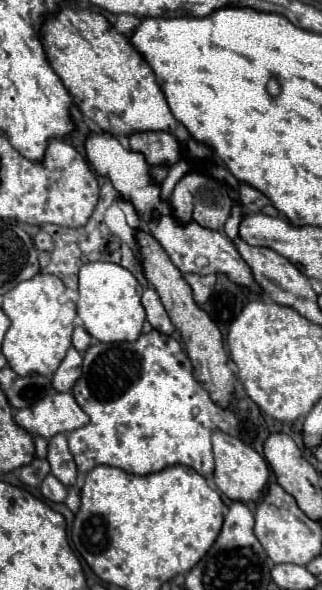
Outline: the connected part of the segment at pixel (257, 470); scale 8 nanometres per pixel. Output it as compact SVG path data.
M213 430L211 442L213 442L213 454L215 454L213 480L215 480L215 486L219 488L219 492L223 492L227 498L239 500L239 502L257 500L269 480L269 468L267 468L265 458L259 456L249 444L245 444L237 436L231 436L223 430Z

